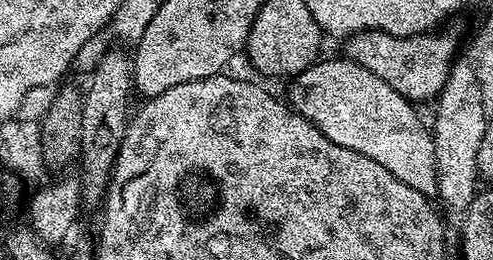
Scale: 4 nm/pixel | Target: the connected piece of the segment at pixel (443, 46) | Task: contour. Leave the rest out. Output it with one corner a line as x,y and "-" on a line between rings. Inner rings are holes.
358,31
356,35
346,40
346,58
354,63
360,63
369,73
375,73
401,97
418,101
418,99
434,100
447,83
451,65
457,58
455,39
451,35
435,35
439,33
424,33
422,35
390,35
384,31

